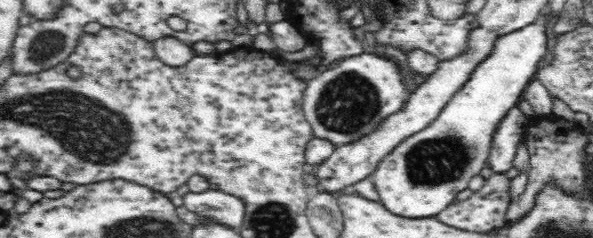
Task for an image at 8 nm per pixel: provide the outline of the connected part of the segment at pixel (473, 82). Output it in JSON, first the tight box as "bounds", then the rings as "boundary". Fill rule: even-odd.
{"bounds":[369,22,548,220],"boundary":[[[536,22],[496,37],[492,43],[492,51],[488,51],[486,59],[474,67],[468,82],[448,101],[438,118],[430,123],[429,127],[406,137],[389,155],[378,162],[369,179],[380,195],[380,204],[400,218],[420,220],[435,218],[442,209],[446,209],[454,202],[458,193],[468,188],[468,181],[488,164],[492,133],[511,107],[518,105],[522,100],[524,88],[536,75],[537,63],[547,51],[546,41],[548,41],[546,26]]]}

